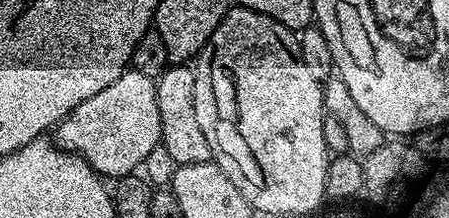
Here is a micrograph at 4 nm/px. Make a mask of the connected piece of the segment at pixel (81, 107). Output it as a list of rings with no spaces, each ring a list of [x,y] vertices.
[[[125,69],[110,87],[98,91],[98,95],[90,95],[86,103],[78,103],[70,115],[61,119],[54,130],[54,144],[67,153],[78,154],[101,178],[135,174],[143,166],[146,155],[160,144],[155,80],[137,69]]]

